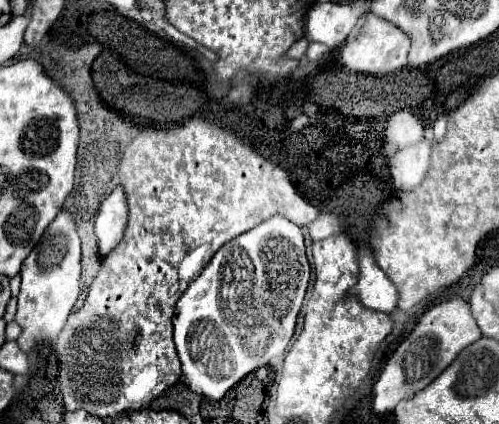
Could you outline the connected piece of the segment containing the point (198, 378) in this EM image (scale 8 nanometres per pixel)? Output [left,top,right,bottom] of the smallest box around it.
[173,215,311,399]

